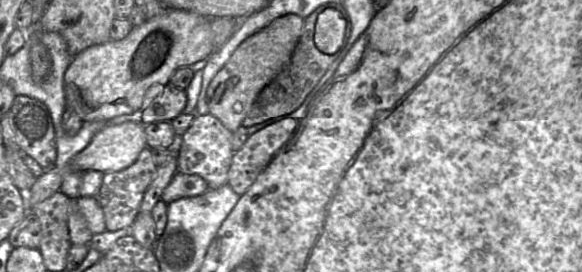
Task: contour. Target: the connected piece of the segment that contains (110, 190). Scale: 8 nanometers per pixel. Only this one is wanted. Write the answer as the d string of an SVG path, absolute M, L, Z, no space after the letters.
M148 147L143 149L137 160L126 169L104 173L97 201L103 210L107 231L114 232L133 225L140 213L140 205L144 194L156 174L157 167L153 160L152 151Z

